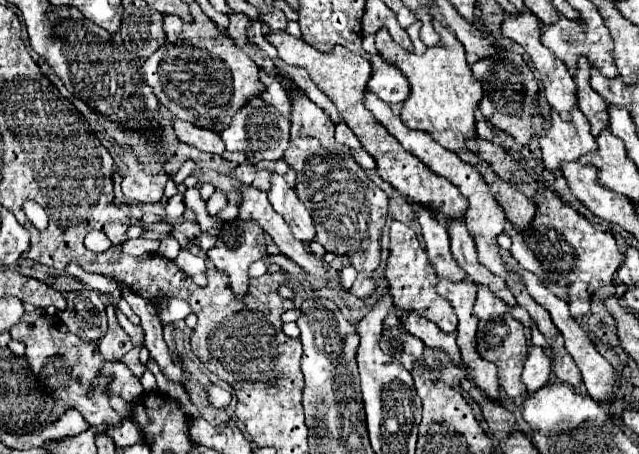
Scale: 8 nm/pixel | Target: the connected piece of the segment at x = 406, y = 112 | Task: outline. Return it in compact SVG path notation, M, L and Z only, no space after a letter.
M433 18L433 26L437 30L437 34L441 36L439 44L437 46L431 46L427 48L427 52L423 56L415 56L413 52L405 50L403 46L399 46L387 32L387 28L381 28L377 32L377 38L375 38L375 46L377 46L377 52L381 58L389 60L393 66L397 66L403 76L409 80L409 96L407 100L403 102L403 108L401 108L401 120L409 126L409 128L415 128L415 130L423 130L423 132L429 132L443 148L451 150L451 152L463 152L467 146L465 146L465 138L467 136L475 136L475 114L473 110L477 108L479 100L483 98L483 88L481 88L481 82L473 78L471 74L471 68L465 60L465 50L463 50L463 44L455 38L455 34L437 18Z

